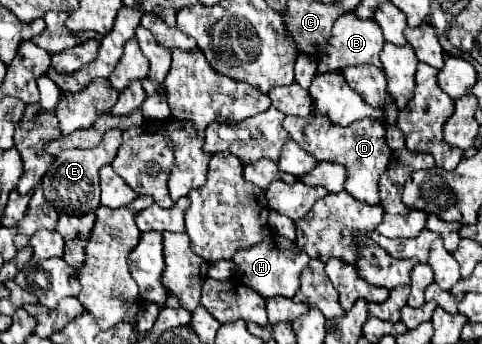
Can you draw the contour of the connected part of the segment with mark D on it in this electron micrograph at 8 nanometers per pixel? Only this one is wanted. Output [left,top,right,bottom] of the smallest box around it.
[283,109,391,205]

